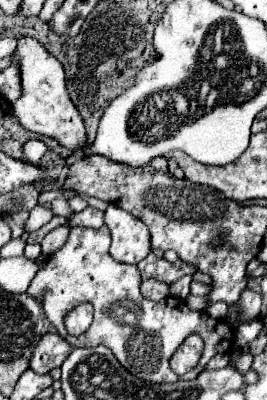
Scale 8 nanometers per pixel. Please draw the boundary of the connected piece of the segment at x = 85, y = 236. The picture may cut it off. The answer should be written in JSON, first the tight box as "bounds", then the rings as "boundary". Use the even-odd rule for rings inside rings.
{"bounds":[28,228,234,384],"boundary":[[[70,228],[68,242],[54,252],[46,266],[36,272],[28,294],[42,302],[46,318],[56,326],[58,334],[70,346],[108,346],[116,360],[136,378],[152,384],[172,384],[178,380],[196,378],[208,360],[218,352],[230,352],[234,346],[234,328],[226,320],[216,320],[206,312],[196,312],[184,300],[166,296],[160,302],[146,300],[138,290],[138,268],[132,264],[116,262],[110,256],[108,228]],[[80,302],[94,304],[94,322],[82,336],[70,336],[64,328],[64,314]],[[188,334],[200,334],[204,340],[204,354],[198,366],[184,376],[170,370],[168,360]]]}

